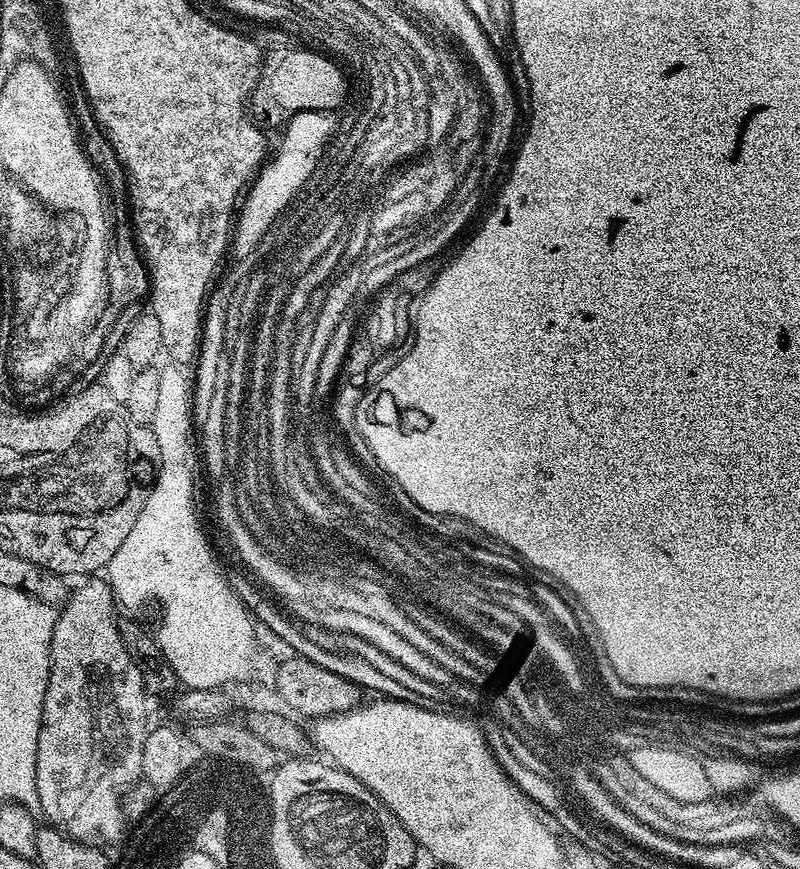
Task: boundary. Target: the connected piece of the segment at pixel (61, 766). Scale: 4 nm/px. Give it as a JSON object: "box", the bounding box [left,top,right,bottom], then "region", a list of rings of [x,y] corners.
{"box":[36,578,150,846],"region":[[[88,578],[83,582],[77,583],[80,585],[78,585],[77,588],[73,587],[71,589],[68,599],[64,601],[56,618],[54,634],[52,635],[52,645],[50,646],[50,666],[52,669],[50,670],[50,678],[48,679],[48,685],[46,686],[46,698],[44,699],[44,705],[42,706],[42,722],[40,723],[40,733],[38,734],[38,754],[36,755],[36,785],[38,786],[38,798],[40,799],[40,812],[42,813],[42,816],[45,816],[45,818],[48,819],[45,821],[47,821],[51,827],[59,828],[65,836],[70,836],[73,840],[80,841],[81,844],[105,846],[104,844],[110,843],[111,840],[118,839],[120,836],[120,831],[123,830],[124,824],[126,825],[126,817],[122,807],[124,793],[127,792],[133,784],[137,783],[141,777],[143,777],[143,748],[146,746],[146,738],[150,729],[150,723],[148,723],[148,703],[150,703],[150,697],[148,693],[144,691],[144,683],[142,682],[142,674],[140,673],[139,666],[137,666],[130,658],[130,654],[126,650],[126,646],[118,634],[118,615],[116,616],[116,604],[118,608],[118,600],[114,595],[113,585],[109,583],[107,579],[105,579],[106,581],[96,579],[100,578]]]}

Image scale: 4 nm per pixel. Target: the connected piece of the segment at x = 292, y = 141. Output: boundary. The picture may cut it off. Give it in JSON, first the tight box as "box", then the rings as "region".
{"box":[230,111,322,256],"region":[[[302,111],[296,112],[295,115],[289,117],[287,121],[288,126],[278,148],[278,154],[273,159],[271,157],[261,167],[259,174],[247,189],[234,224],[230,244],[231,251],[234,254],[242,256],[243,251],[253,250],[254,245],[256,245],[257,237],[260,237],[261,233],[264,232],[265,227],[269,224],[269,220],[272,220],[273,213],[276,213],[277,209],[281,208],[280,203],[289,201],[289,192],[293,192],[293,187],[297,187],[301,180],[304,180],[304,176],[306,176],[306,156],[309,156],[309,152],[312,152],[310,146],[306,148],[306,142],[312,140],[312,118],[322,118],[322,116],[317,116],[316,111]]]}

